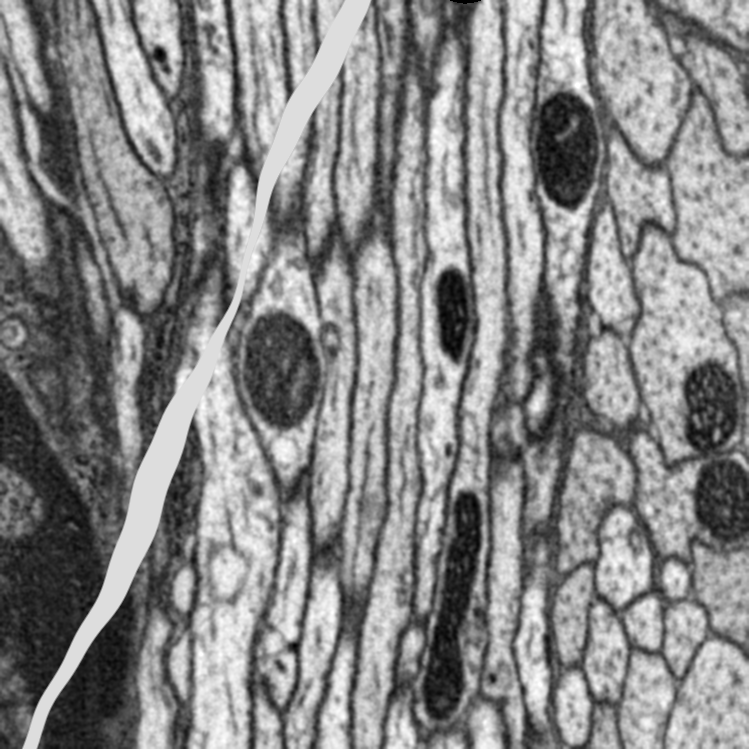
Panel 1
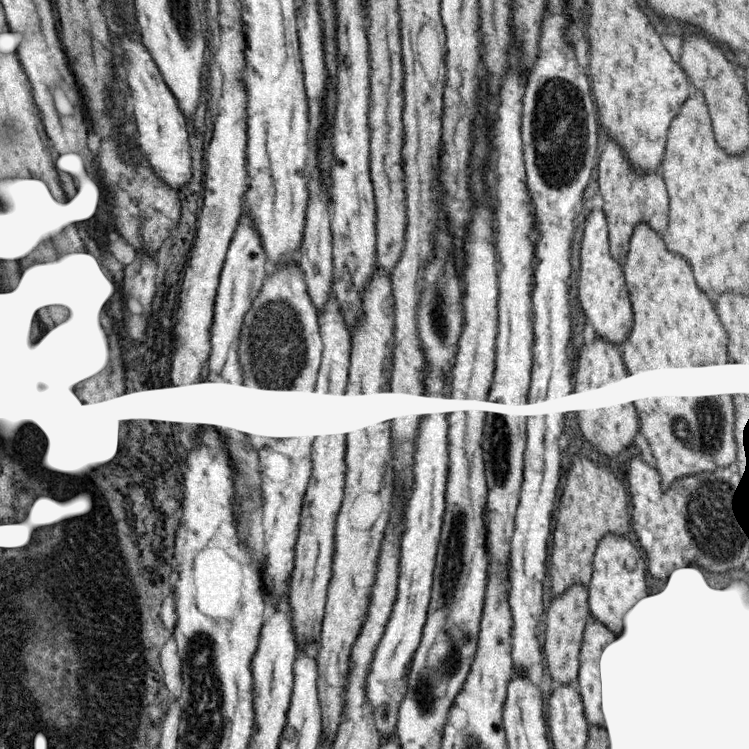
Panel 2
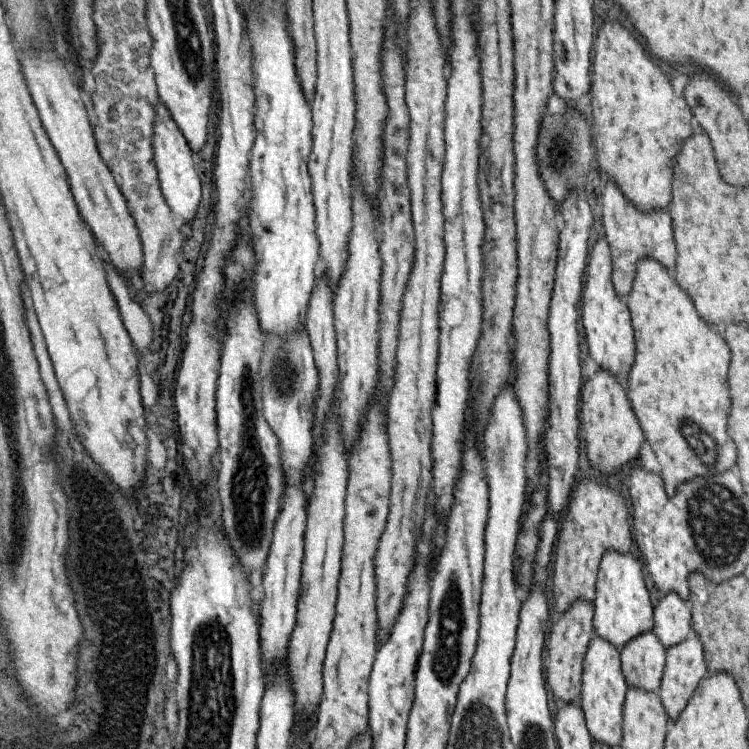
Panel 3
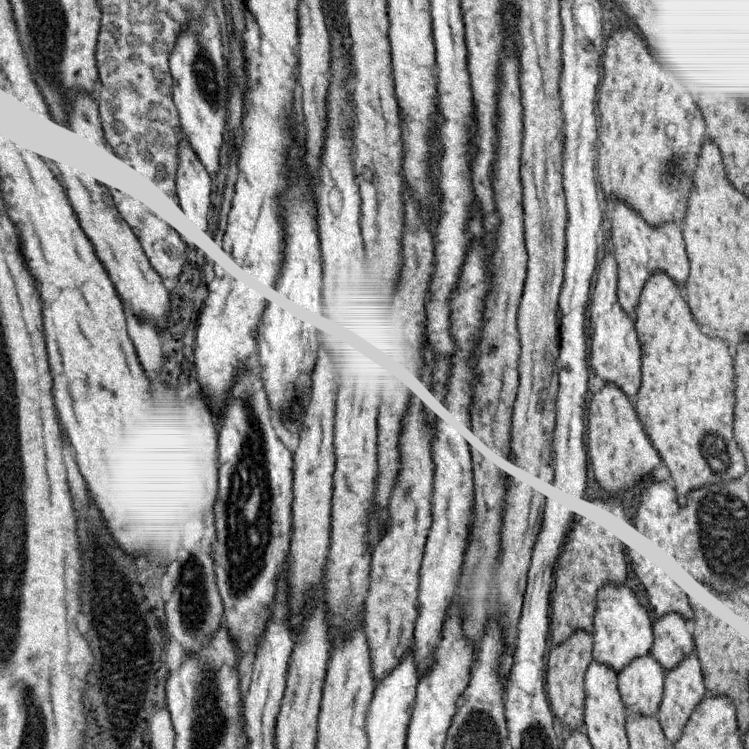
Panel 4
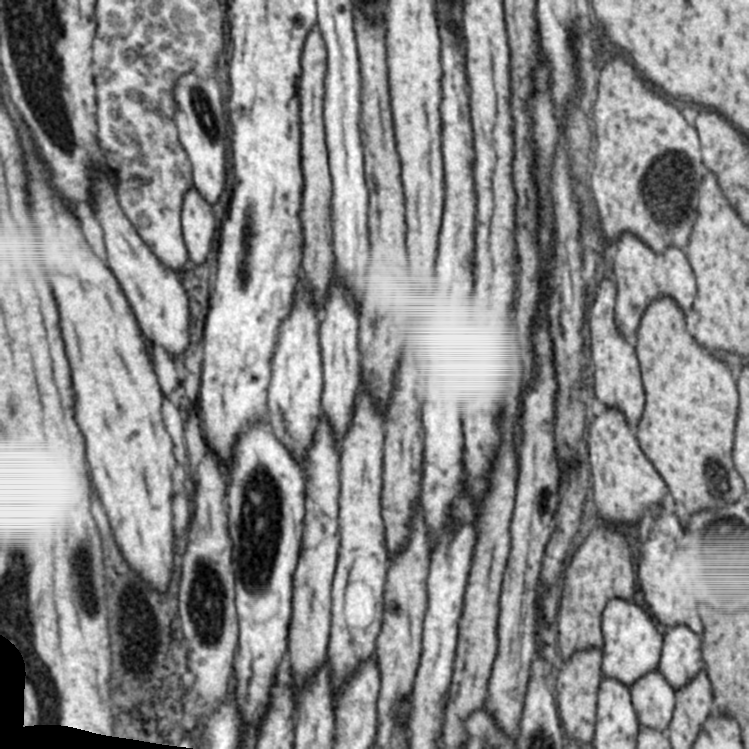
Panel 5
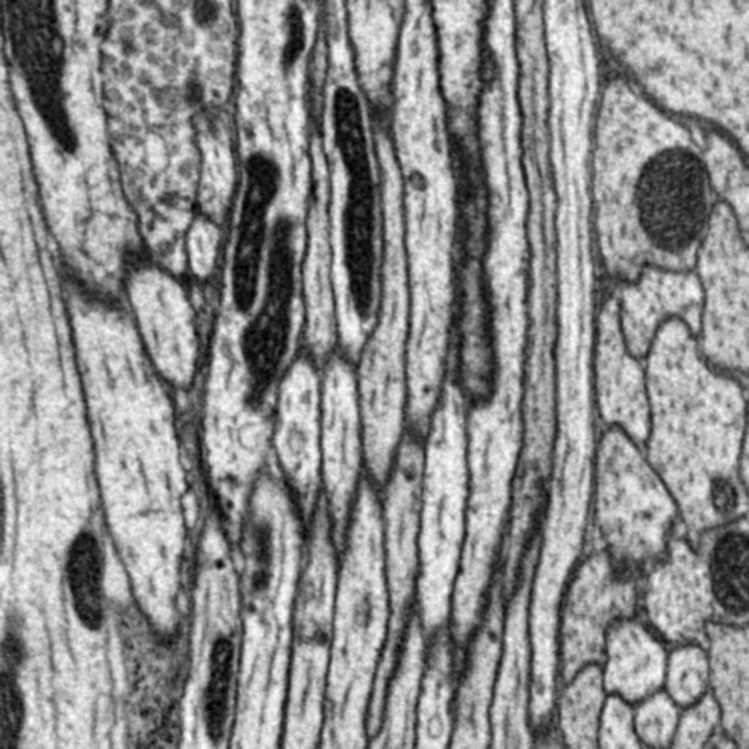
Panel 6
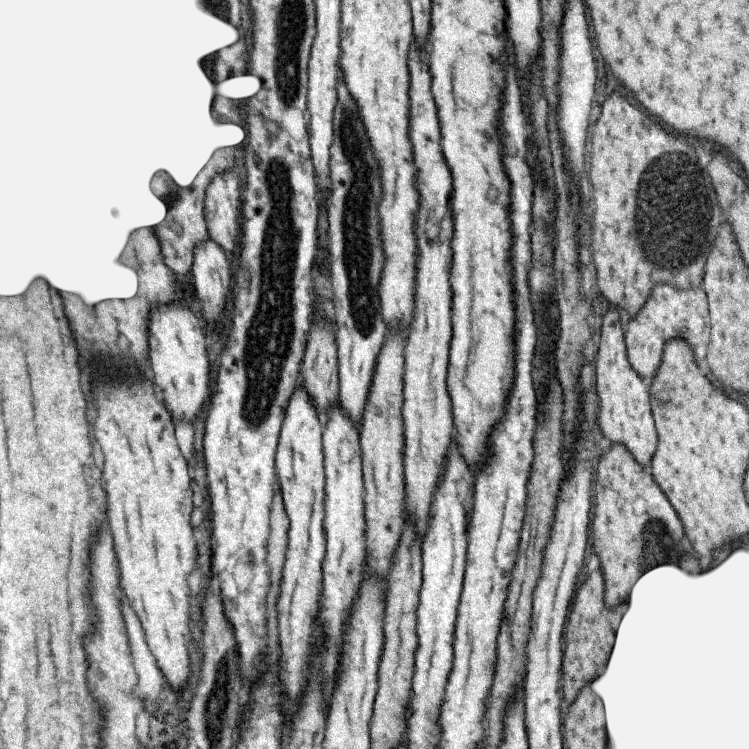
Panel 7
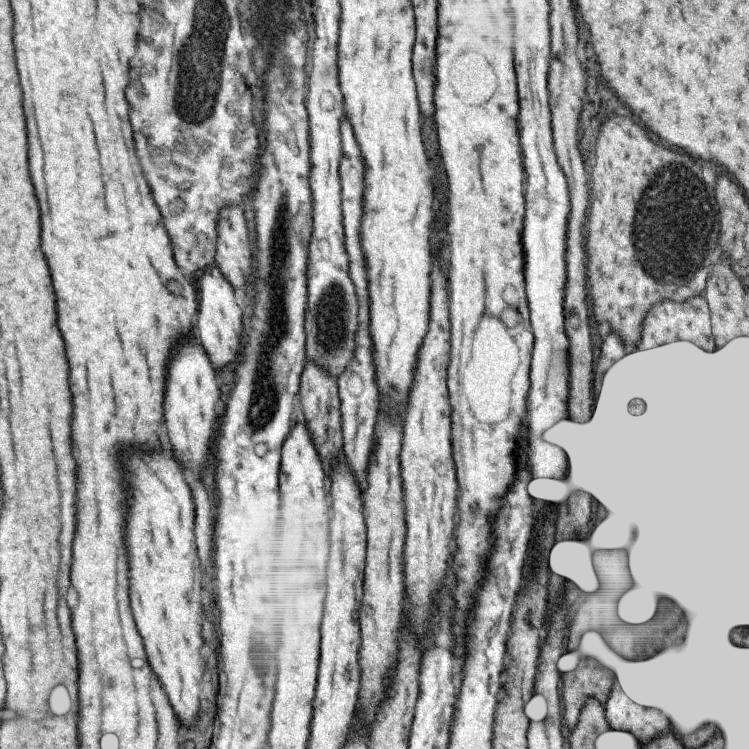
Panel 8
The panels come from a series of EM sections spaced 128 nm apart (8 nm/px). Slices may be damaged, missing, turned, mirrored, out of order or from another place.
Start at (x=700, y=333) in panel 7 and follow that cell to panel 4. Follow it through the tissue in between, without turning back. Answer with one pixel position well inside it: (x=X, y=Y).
(x=638, y=251)

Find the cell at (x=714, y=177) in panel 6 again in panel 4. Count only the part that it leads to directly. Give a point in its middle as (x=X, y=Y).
(x=731, y=127)

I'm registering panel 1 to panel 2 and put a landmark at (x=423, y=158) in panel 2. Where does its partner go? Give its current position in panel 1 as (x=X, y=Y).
(x=432, y=171)

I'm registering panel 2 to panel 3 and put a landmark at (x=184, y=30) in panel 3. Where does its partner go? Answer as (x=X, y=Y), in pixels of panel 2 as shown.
(x=184, y=23)

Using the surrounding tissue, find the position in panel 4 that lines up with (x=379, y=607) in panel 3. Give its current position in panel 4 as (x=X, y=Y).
(x=372, y=618)

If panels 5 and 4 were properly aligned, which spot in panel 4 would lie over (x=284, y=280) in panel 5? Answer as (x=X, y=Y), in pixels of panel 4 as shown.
(x=287, y=276)

